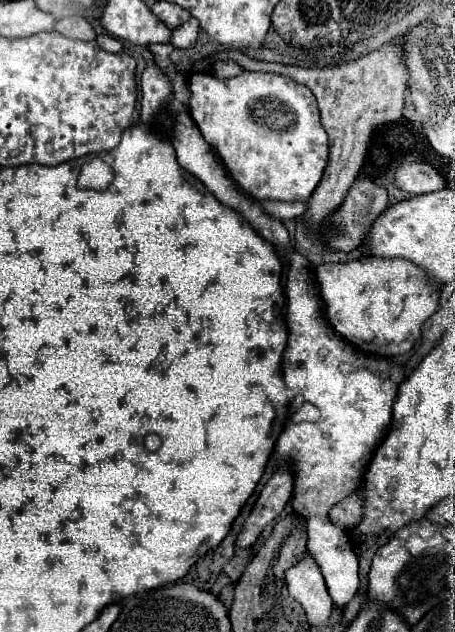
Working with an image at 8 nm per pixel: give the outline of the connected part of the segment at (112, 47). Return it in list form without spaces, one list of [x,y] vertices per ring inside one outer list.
[[[97,35],[95,41],[97,41],[97,45],[99,45],[101,49],[105,49],[105,51],[109,51],[109,53],[119,53],[119,51],[123,51],[121,41],[115,39],[115,37],[111,37],[111,35]]]

